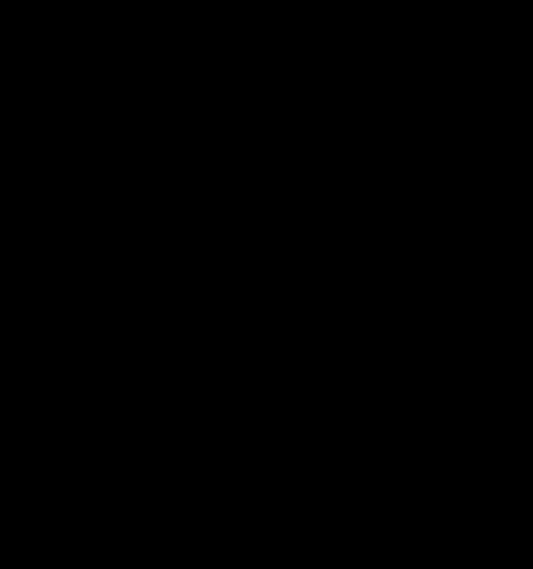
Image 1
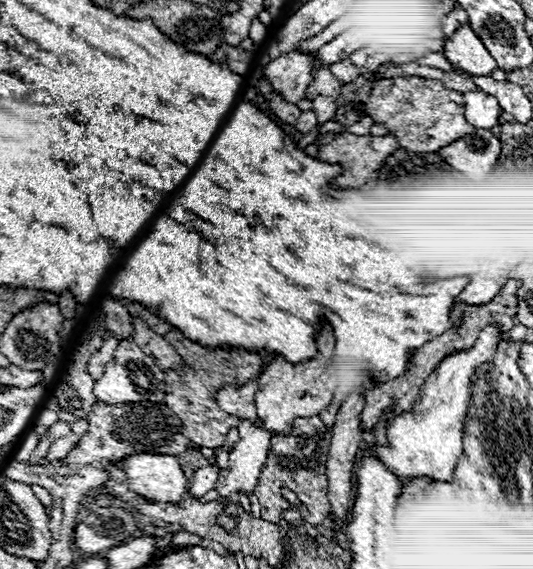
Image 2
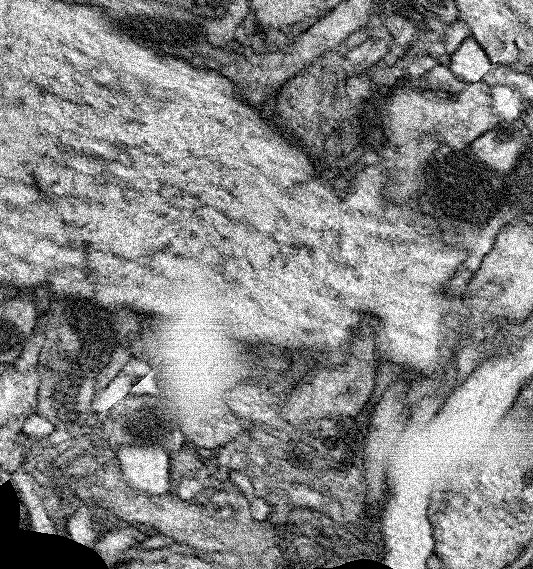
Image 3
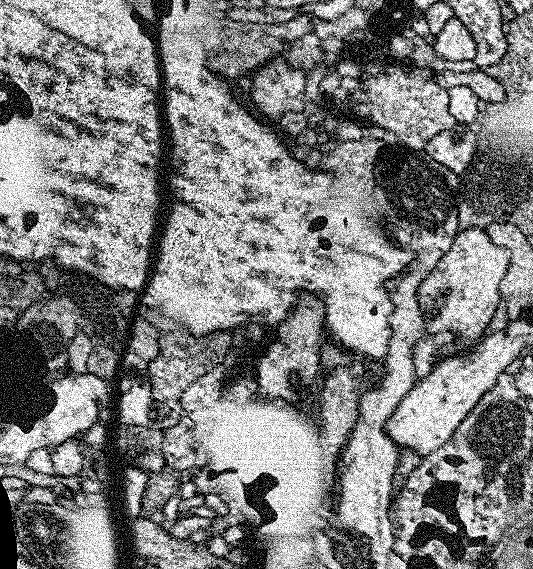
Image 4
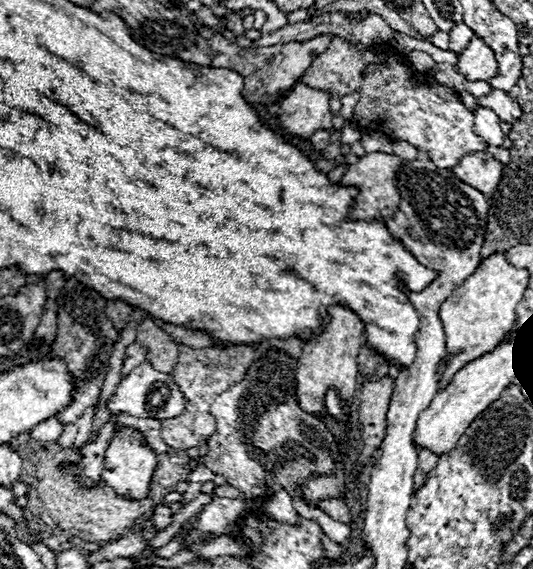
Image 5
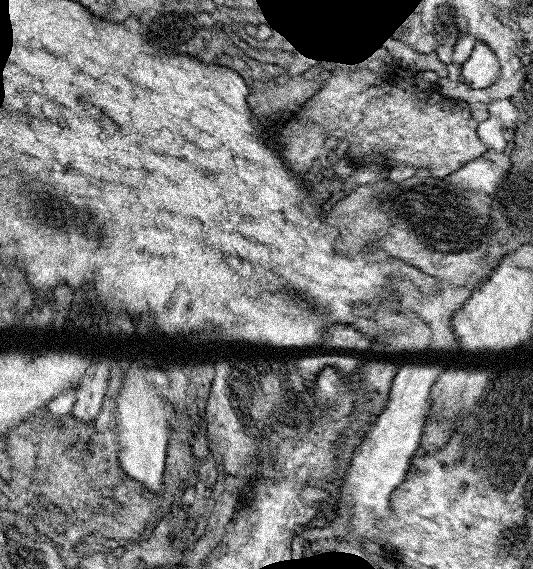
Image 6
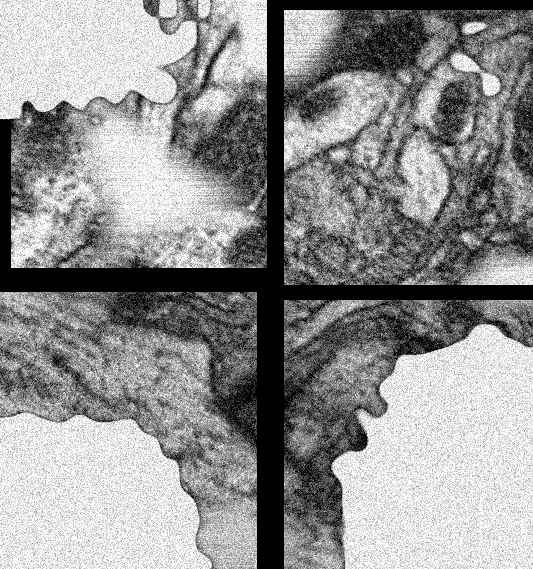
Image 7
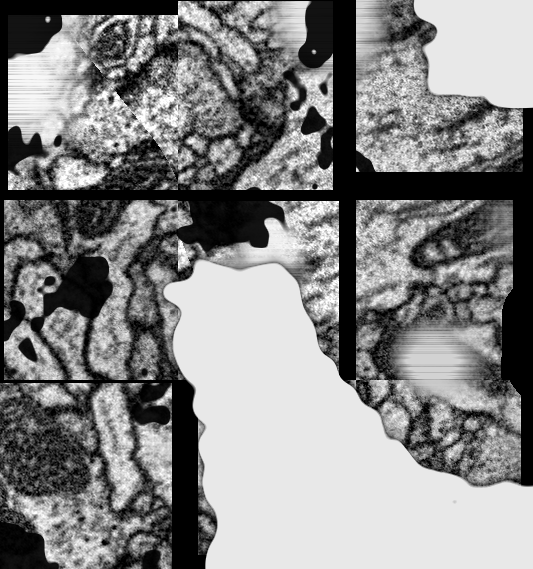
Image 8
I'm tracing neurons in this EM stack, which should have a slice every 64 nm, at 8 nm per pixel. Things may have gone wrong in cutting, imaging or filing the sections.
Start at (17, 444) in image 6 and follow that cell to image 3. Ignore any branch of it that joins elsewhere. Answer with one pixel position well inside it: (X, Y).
(4, 439)

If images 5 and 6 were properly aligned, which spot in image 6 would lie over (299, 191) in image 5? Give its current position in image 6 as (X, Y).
(298, 215)

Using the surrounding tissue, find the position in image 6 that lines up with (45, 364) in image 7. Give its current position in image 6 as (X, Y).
(67, 100)

